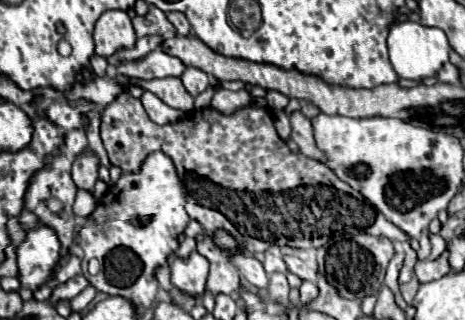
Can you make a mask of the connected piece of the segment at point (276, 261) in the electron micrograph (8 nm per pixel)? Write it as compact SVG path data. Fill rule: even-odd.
M266 252L266 258L264 258L264 270L268 274L274 274L274 272L286 272L286 264L282 260L282 256L274 254L274 252Z

